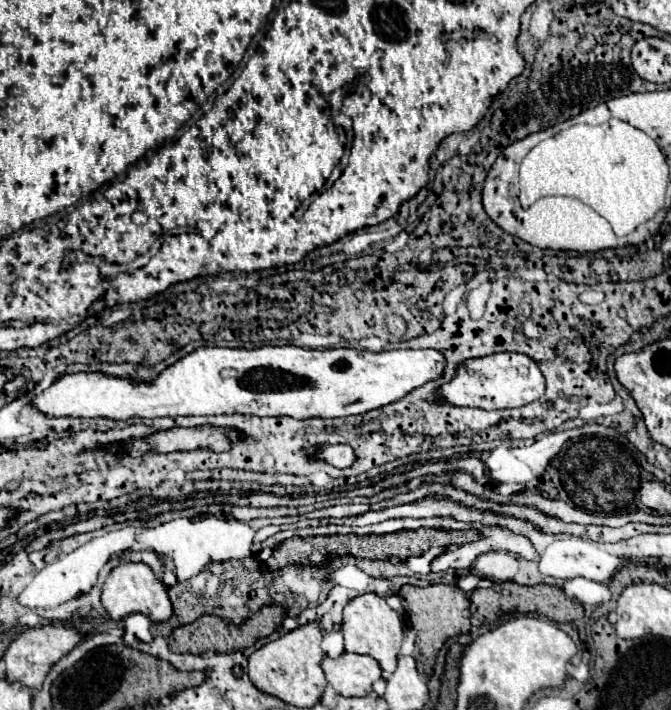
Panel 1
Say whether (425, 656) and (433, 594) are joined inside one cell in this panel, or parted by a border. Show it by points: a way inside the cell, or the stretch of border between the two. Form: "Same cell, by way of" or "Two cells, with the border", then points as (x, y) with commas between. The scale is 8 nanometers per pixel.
Same cell, by way of (431, 625)

